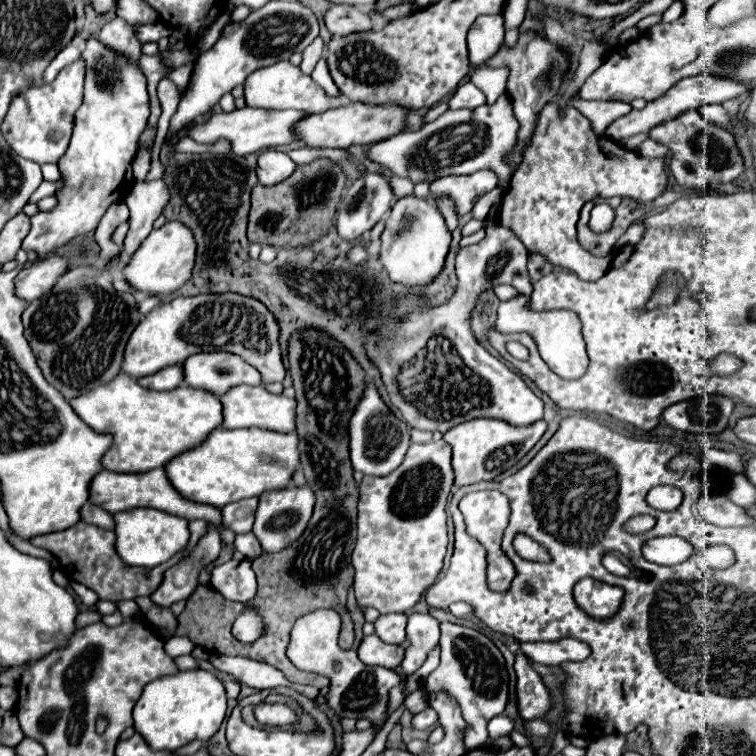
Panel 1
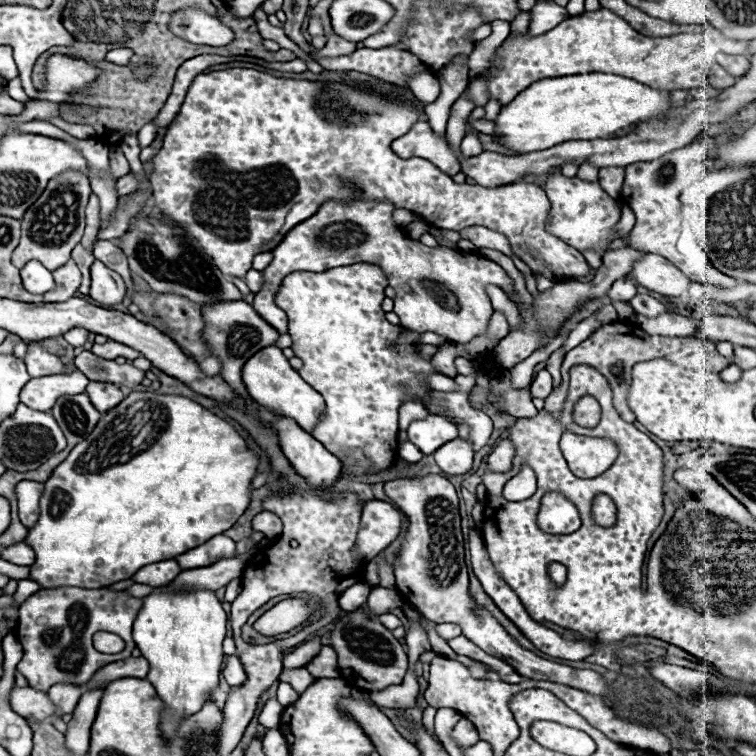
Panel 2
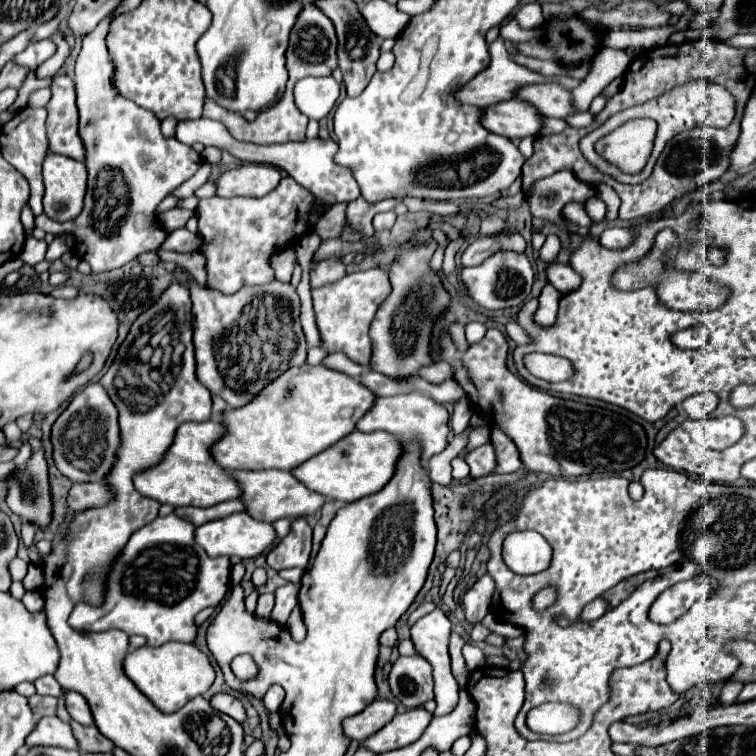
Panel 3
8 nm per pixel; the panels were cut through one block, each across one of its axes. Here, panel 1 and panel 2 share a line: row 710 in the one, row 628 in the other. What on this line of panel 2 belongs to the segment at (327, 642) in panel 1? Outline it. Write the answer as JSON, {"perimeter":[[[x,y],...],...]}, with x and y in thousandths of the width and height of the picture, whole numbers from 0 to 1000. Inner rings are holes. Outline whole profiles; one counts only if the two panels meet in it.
{"perimeter":[[[468,807],[468,810],[450,812],[439,833],[439,857],[447,865],[452,894],[474,910],[508,913],[513,907],[532,905],[534,899],[537,884],[540,884],[534,854],[519,841],[513,831],[508,831],[500,820],[492,820],[487,810]]]}

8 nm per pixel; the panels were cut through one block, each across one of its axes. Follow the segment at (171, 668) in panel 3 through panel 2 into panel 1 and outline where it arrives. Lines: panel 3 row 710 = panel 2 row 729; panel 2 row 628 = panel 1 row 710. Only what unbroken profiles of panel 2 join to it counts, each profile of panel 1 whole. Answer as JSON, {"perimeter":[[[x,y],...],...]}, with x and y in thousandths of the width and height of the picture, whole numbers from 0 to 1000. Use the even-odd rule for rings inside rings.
{"perimeter":[[[257,884],[233,894],[214,894],[198,902],[177,934],[177,963],[196,979],[201,992],[235,992],[254,979],[278,979],[299,947],[299,913],[286,892]]]}

